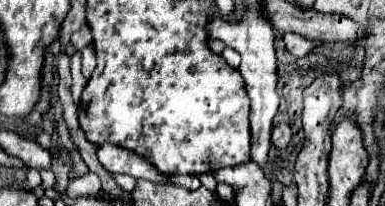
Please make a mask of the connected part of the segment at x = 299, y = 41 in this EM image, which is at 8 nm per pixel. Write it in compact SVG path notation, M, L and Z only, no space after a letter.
M286 34L284 42L286 42L286 48L288 48L294 56L306 56L306 54L310 54L316 46L320 46L318 40L308 40L308 38L300 36L300 34Z

